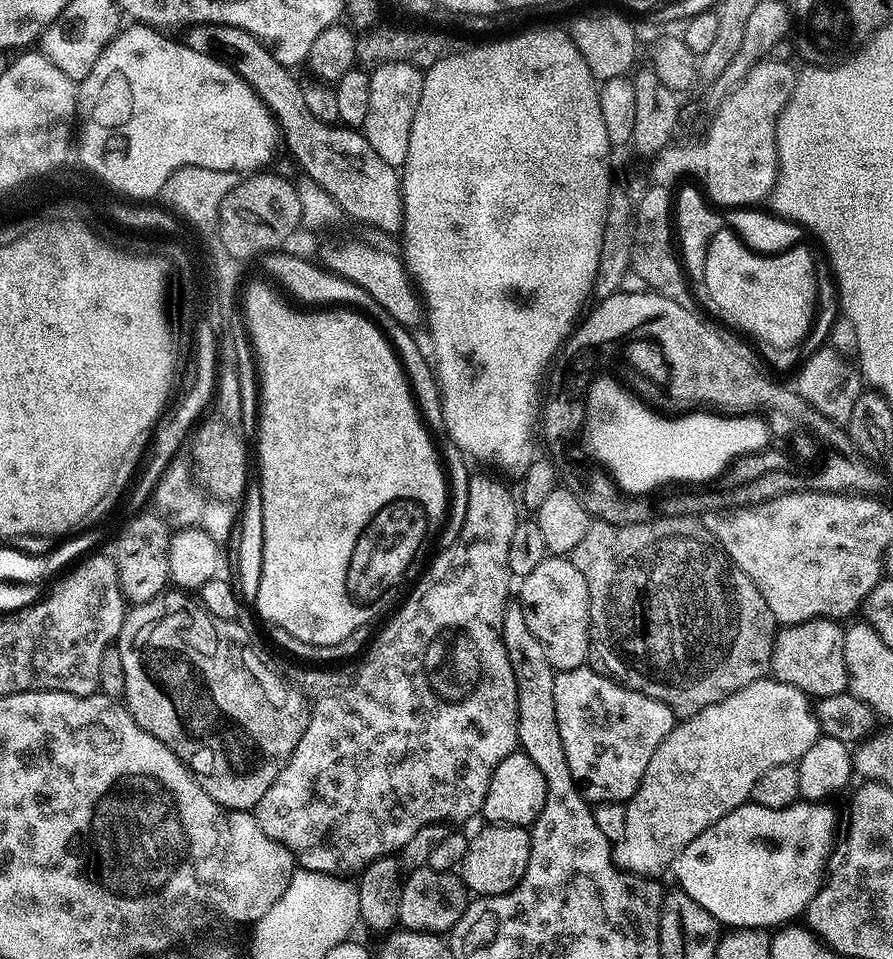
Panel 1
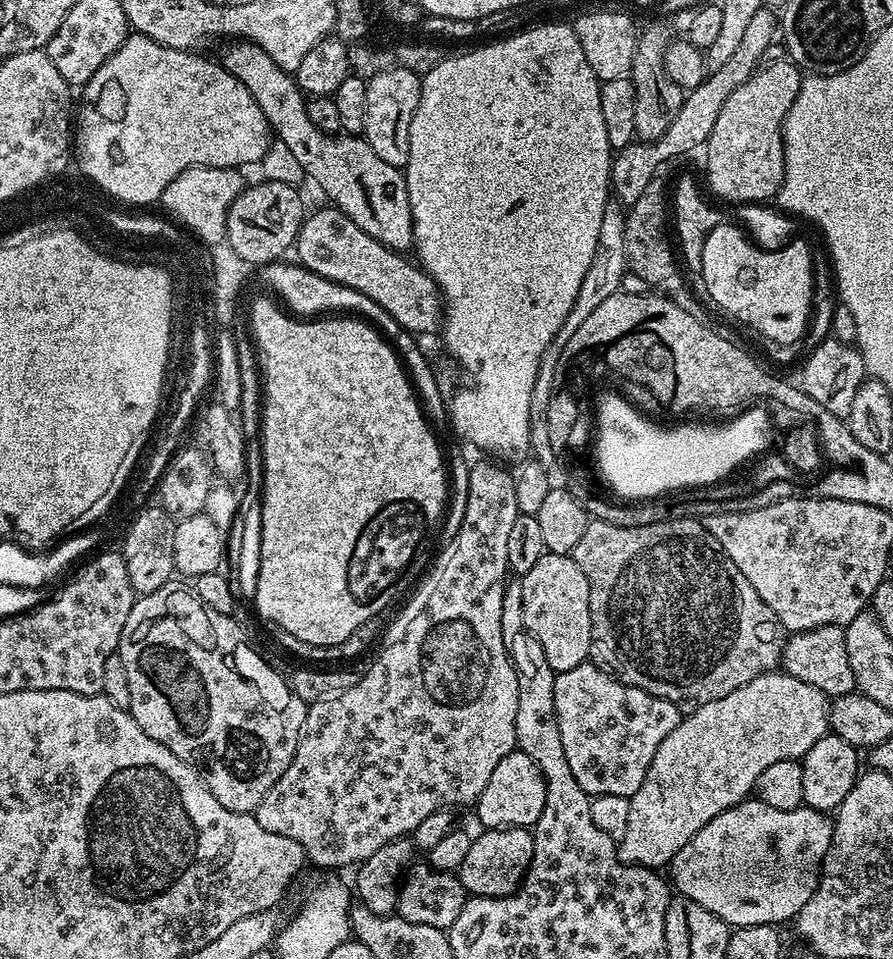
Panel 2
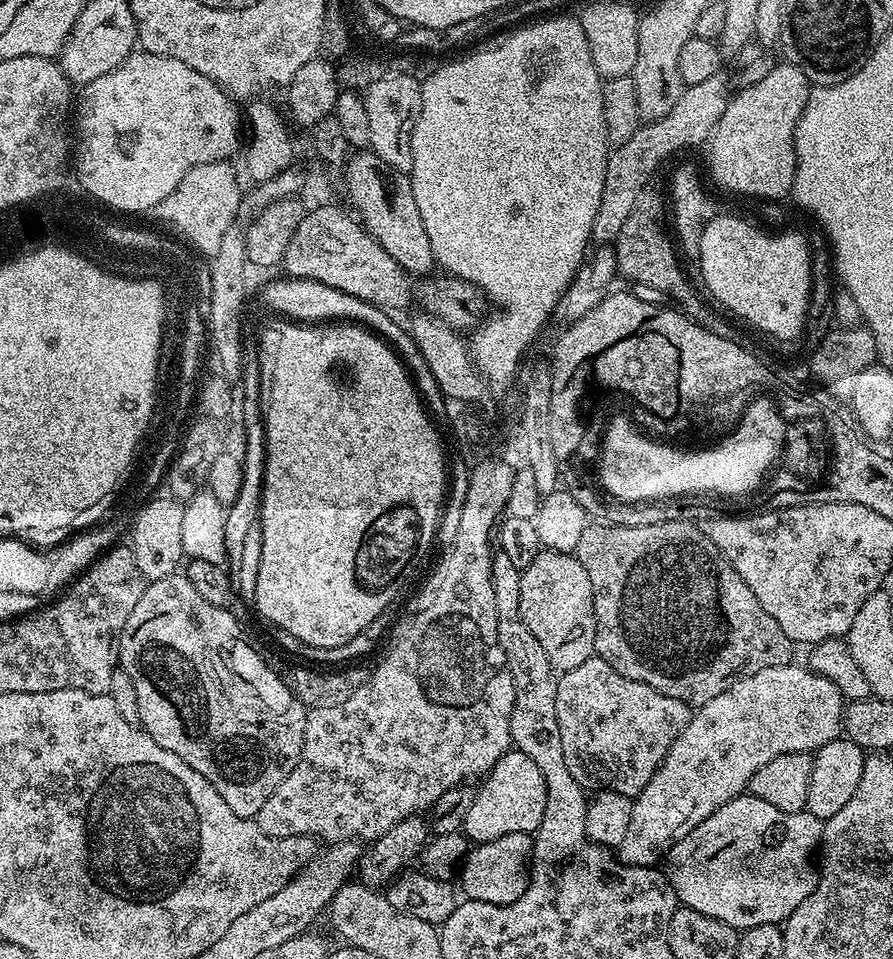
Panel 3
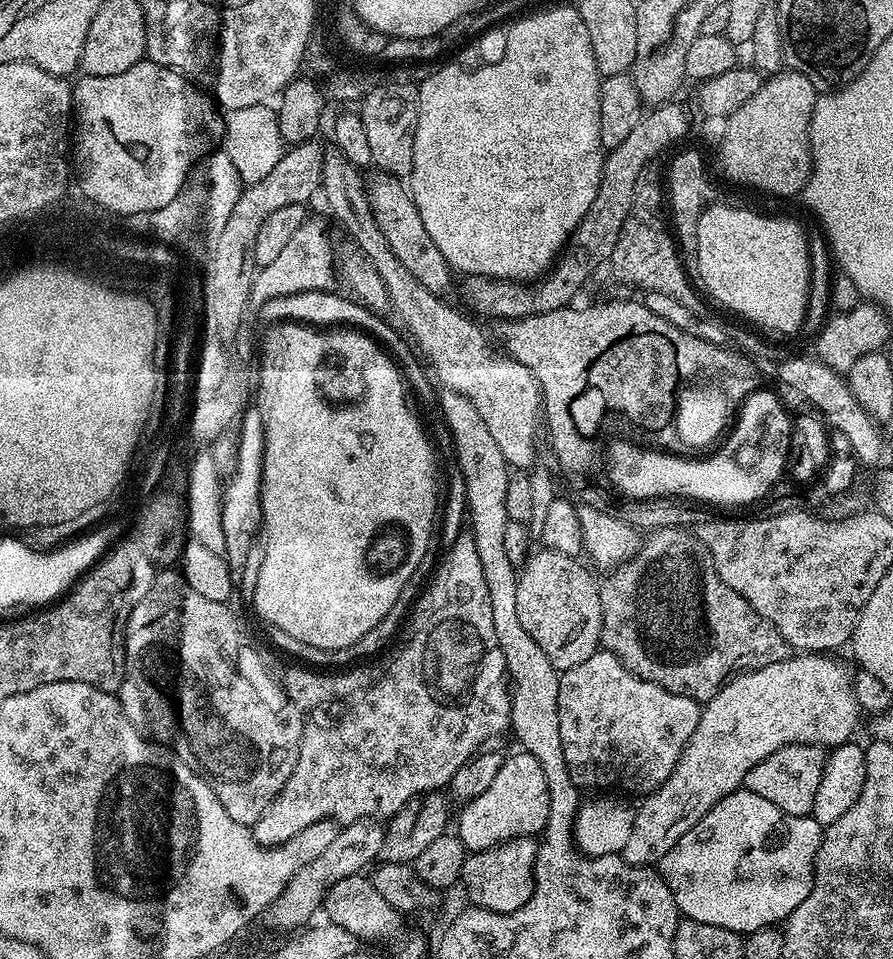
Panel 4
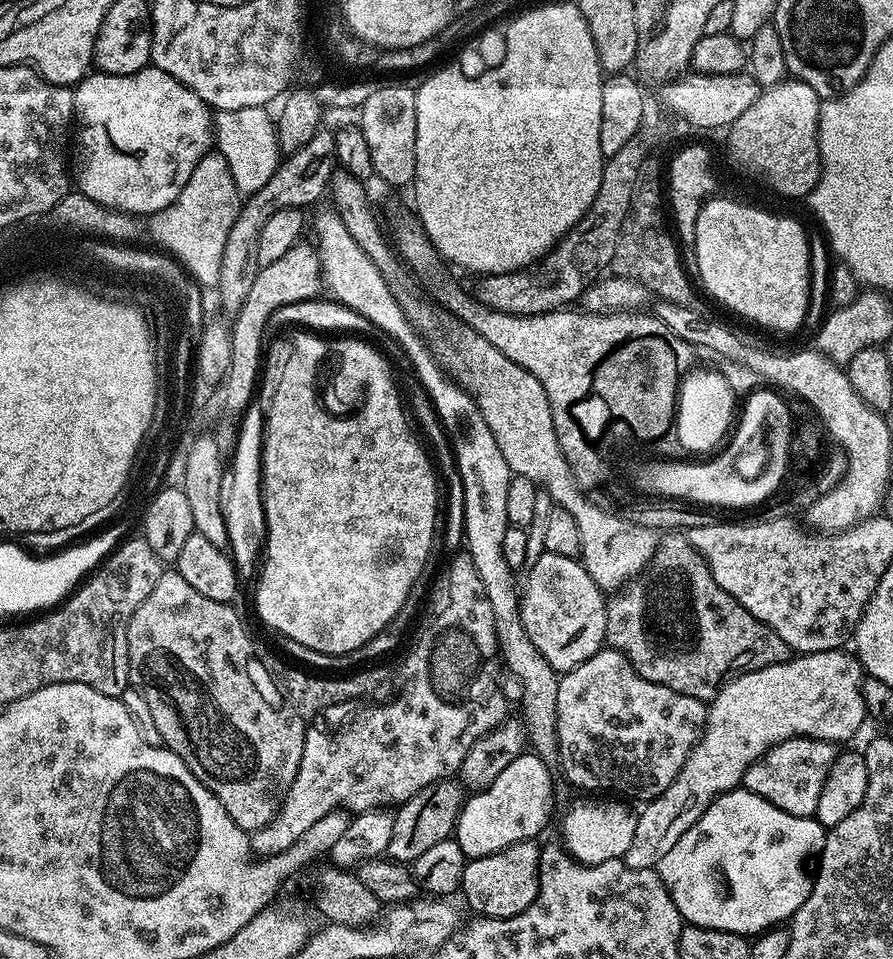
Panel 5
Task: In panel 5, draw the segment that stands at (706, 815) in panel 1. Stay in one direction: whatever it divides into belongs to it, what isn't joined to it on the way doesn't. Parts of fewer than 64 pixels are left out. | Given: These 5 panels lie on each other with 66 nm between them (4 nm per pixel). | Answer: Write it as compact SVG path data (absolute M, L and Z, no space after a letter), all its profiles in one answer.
M844 651L796 654L784 664L766 666L729 680L707 705L708 722L704 735L692 748L678 778L666 786L661 796L647 801L641 807L644 809L639 809L634 836L623 857L624 864L631 868L655 869L662 854L666 854L666 850L670 850L670 846L674 846L674 842L678 842L678 838L682 838L682 834L686 834L686 830L690 830L690 826L702 818L716 797L741 787L746 770L773 744L788 740L791 736L810 736L833 742L850 739L866 721L863 690L866 673L860 659L851 651Z

